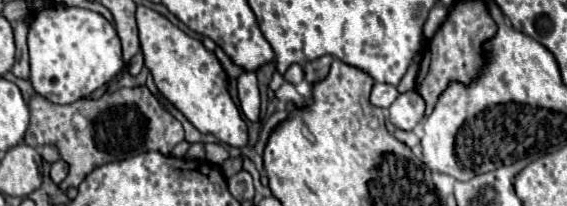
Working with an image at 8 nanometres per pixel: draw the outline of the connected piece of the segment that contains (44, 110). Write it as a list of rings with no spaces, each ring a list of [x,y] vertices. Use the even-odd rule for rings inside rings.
[[[147,86],[119,88],[113,94],[105,92],[97,100],[83,98],[67,106],[53,104],[43,96],[33,96],[29,102],[29,110],[31,122],[27,128],[27,136],[33,140],[33,146],[53,144],[59,148],[61,158],[69,164],[69,176],[63,180],[63,184],[59,184],[63,190],[67,190],[69,186],[77,188],[83,178],[101,164],[127,160],[151,150],[163,150],[163,154],[169,154],[175,144],[183,140],[181,122],[161,106],[161,102],[149,92]],[[77,112],[87,118],[85,130],[73,128],[71,116]]]

